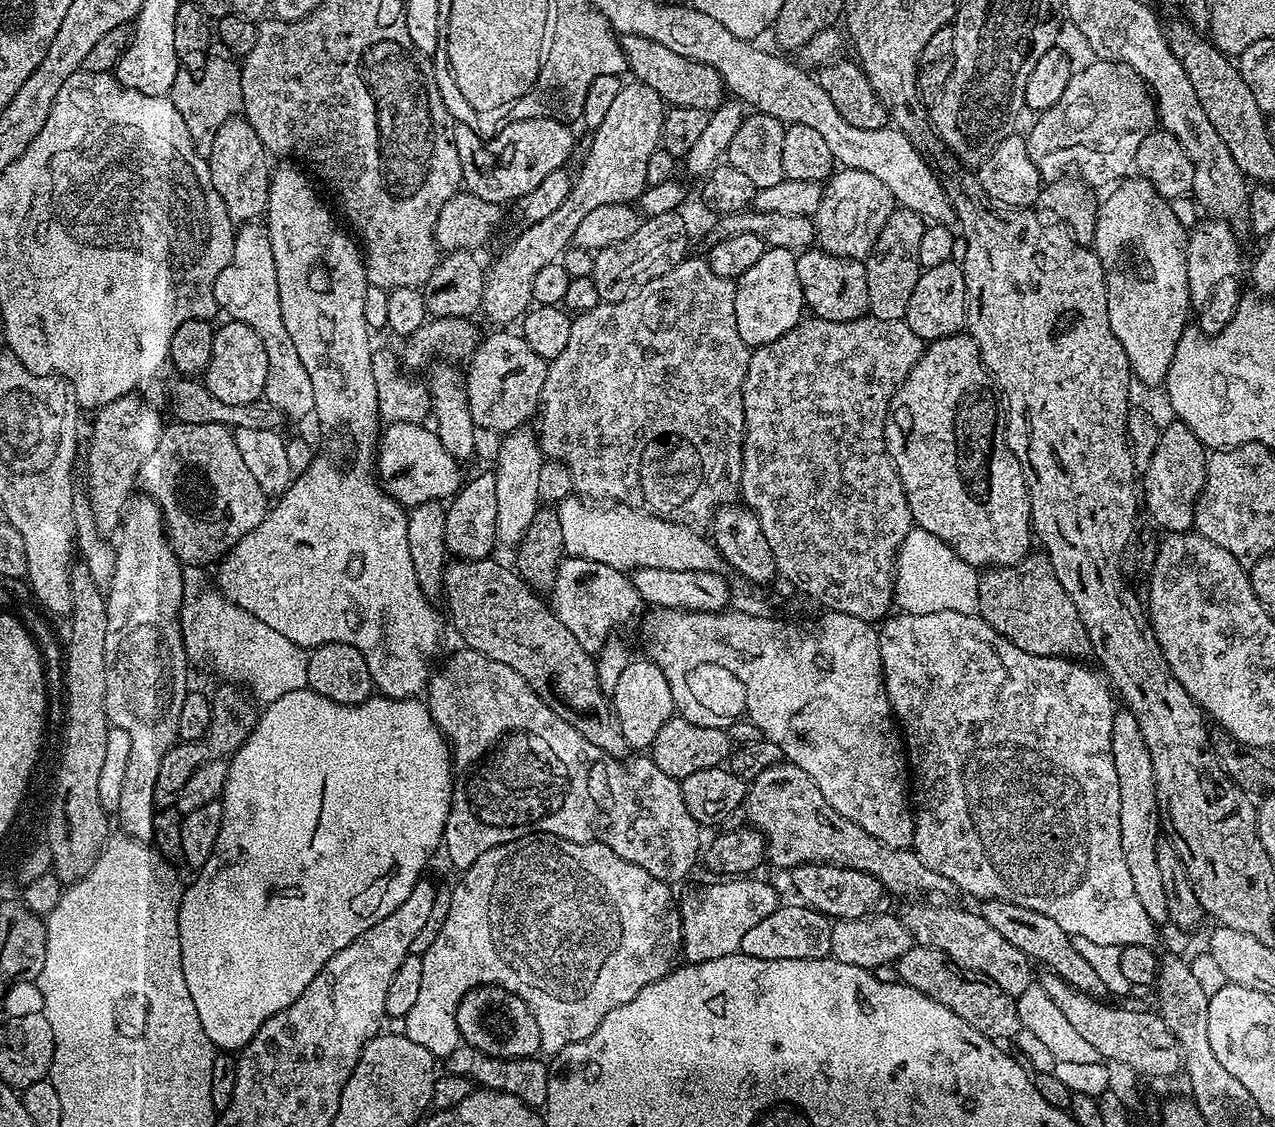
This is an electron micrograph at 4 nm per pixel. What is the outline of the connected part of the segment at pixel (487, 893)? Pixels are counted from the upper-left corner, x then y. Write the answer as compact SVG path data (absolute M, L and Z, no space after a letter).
M537 834L534 836L524 836L521 840L506 842L494 850L486 850L474 866L463 869L460 881L456 888L451 889L450 910L446 914L446 922L442 922L442 930L438 930L438 938L426 950L422 956L422 987L418 993L418 999L414 1002L414 1007L408 1016L403 1017L406 1024L405 1036L410 1038L410 1042L418 1042L418 1046L426 1046L430 1054L437 1058L447 1058L454 1054L454 1050L459 1048L462 1041L456 1015L458 1006L462 998L470 990L474 990L483 984L496 984L500 988L505 988L514 993L526 1006L530 1006L530 1014L534 1014L534 1022L538 1022L540 1031L540 1052L545 1057L557 1056L566 1046L574 1042L583 1042L602 1026L602 1018L610 1014L610 1010L618 1010L618 1006L626 1006L638 994L638 990L646 990L654 982L658 982L667 976L673 968L677 967L682 956L681 943L681 920L678 911L677 901L673 898L672 892L665 881L654 878L654 874L646 874L642 866L634 866L634 862L626 862L610 846L601 844L572 844L568 840L563 840L557 836L546 836Z

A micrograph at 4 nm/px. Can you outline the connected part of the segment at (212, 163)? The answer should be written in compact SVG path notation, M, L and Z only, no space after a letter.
M240 114L222 122L218 134L212 139L212 147L207 149L206 159L210 182L214 182L214 190L218 190L218 198L222 198L233 225L243 226L259 221L268 210L270 156L258 134L254 134L254 126L250 126L250 122Z

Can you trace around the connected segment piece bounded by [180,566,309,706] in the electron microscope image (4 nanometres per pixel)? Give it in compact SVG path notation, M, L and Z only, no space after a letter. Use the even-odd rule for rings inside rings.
M188 566L182 574L184 597L180 607L180 633L189 661L196 665L205 660L220 668L225 681L245 689L260 706L274 703L282 694L307 688L309 653L290 642L290 638L278 634L278 630L266 626L266 622L258 622L254 614L224 599L219 587L204 588L204 572L203 567Z

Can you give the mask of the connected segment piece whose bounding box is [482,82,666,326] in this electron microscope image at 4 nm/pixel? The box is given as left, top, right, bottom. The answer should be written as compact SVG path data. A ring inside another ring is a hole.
M621 83L602 126L591 133L592 145L584 156L580 173L575 173L566 202L562 202L554 214L531 221L527 225L528 229L493 262L492 269L491 266L487 269L482 312L496 326L512 326L515 320L517 323L533 307L534 278L542 266L557 263L569 250L574 230L578 230L586 214L598 210L598 206L632 204L648 188L647 166L650 165L651 155L662 144L666 105L658 93L650 90L650 86L631 83Z

